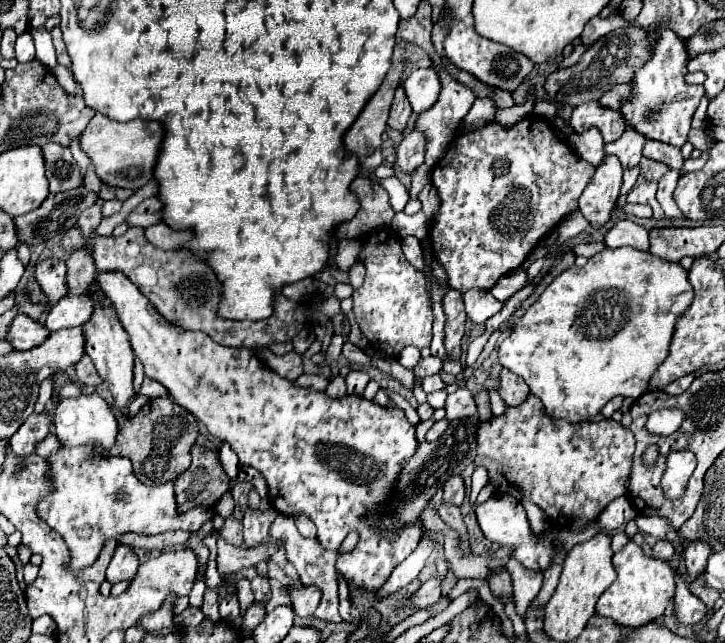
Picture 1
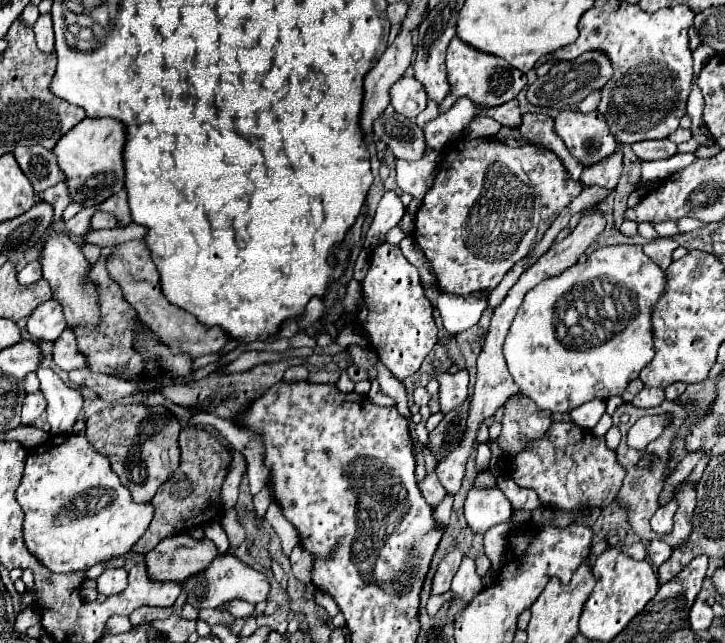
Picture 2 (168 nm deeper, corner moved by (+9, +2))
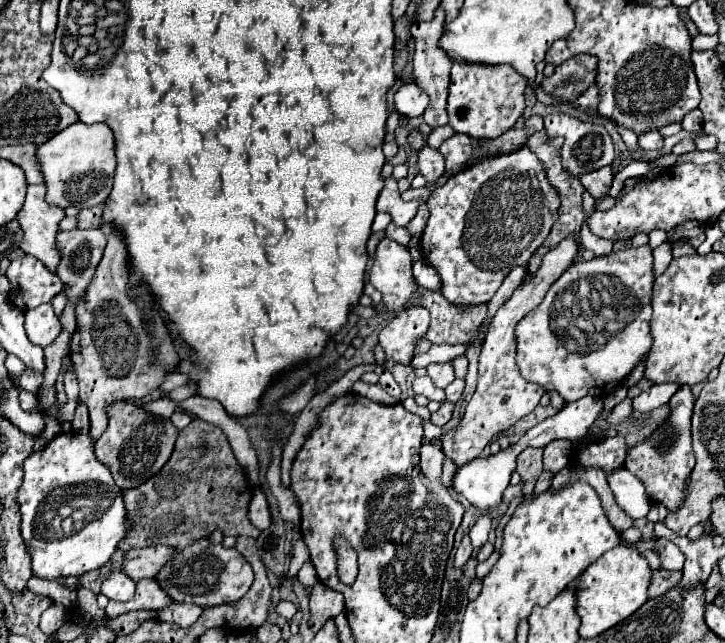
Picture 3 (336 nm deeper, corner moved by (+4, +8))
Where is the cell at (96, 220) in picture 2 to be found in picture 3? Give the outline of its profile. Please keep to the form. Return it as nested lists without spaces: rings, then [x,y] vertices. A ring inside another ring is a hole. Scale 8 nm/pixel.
[[[102,204],[102,206],[80,210],[80,214],[78,214],[78,228],[98,228],[102,224],[102,212],[104,212],[104,208],[106,206]]]

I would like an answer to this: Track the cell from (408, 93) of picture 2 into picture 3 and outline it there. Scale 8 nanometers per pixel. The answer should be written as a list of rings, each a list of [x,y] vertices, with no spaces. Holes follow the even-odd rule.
[[[402,82],[394,94],[394,106],[400,114],[406,114],[410,118],[422,116],[428,106],[428,96],[414,82]]]

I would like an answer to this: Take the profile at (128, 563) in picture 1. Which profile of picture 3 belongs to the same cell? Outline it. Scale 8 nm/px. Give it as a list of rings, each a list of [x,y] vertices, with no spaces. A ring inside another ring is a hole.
[[[114,570],[102,582],[102,594],[106,594],[110,600],[126,602],[134,596],[134,580],[130,576],[126,576],[122,570]]]

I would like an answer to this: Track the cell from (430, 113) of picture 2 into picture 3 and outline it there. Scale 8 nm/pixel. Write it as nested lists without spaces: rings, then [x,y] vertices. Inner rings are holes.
[[[438,8],[436,10],[436,16],[432,22],[428,24],[416,24],[410,28],[412,32],[412,38],[414,38],[414,78],[416,78],[416,86],[422,88],[428,96],[430,96],[430,104],[428,108],[424,110],[422,118],[426,120],[426,124],[430,128],[438,128],[438,126],[444,126],[448,122],[448,116],[446,116],[446,96],[448,96],[448,80],[450,80],[450,66],[452,66],[452,60],[448,58],[448,54],[438,46],[438,40],[442,38],[442,26],[444,26],[444,10]]]

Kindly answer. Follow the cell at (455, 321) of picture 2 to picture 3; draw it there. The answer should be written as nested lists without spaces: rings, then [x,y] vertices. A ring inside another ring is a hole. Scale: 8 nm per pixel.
[[[424,260],[414,262],[414,278],[418,280],[418,284],[424,290],[430,290],[430,292],[440,292],[442,290],[442,282],[438,280],[436,270],[430,264],[426,264]]]

